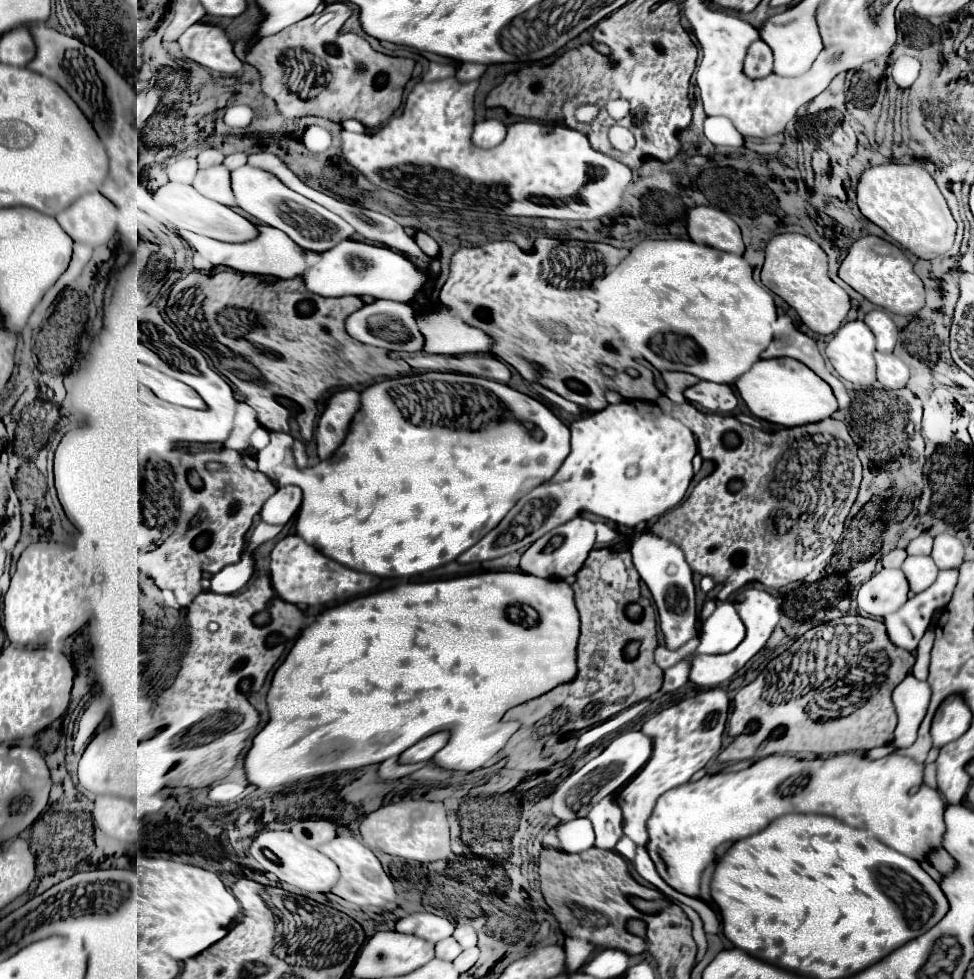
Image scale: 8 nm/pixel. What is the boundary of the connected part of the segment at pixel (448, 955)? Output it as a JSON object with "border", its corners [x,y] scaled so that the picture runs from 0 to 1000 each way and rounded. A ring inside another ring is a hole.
{"border":[[[459,957],[447,965],[447,978],[455,982],[465,982],[473,973],[471,963],[465,957]]]}

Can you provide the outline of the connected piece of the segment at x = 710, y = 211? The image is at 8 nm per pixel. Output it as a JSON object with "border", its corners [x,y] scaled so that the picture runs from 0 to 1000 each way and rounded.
{"border":[[[714,211],[707,216],[705,236],[709,246],[728,250],[738,256],[763,260],[763,244],[759,230],[736,211]]]}

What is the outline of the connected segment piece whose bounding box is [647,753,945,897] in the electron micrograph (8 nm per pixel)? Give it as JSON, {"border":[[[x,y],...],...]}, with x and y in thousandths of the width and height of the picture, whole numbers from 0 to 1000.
{"border":[[[790,771],[775,777],[771,783],[753,790],[724,792],[718,798],[707,798],[695,806],[687,806],[675,816],[675,822],[664,839],[666,861],[664,869],[672,882],[679,898],[693,910],[716,916],[718,900],[722,888],[734,879],[734,867],[744,859],[759,859],[773,851],[779,851],[794,837],[808,830],[843,830],[859,835],[870,843],[888,847],[896,851],[905,861],[915,867],[946,879],[956,865],[966,865],[966,855],[970,851],[968,841],[970,820],[966,812],[948,802],[948,781],[925,771],[911,771],[907,775],[894,777],[884,771],[857,771],[853,775],[818,775],[812,771]]]}

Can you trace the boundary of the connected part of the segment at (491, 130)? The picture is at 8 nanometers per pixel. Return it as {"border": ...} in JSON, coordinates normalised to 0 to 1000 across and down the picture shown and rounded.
{"border":[[[500,122],[500,124],[494,124],[492,128],[488,128],[486,146],[490,150],[498,150],[498,152],[508,150],[518,142],[518,136],[521,136],[521,128],[516,124]]]}

